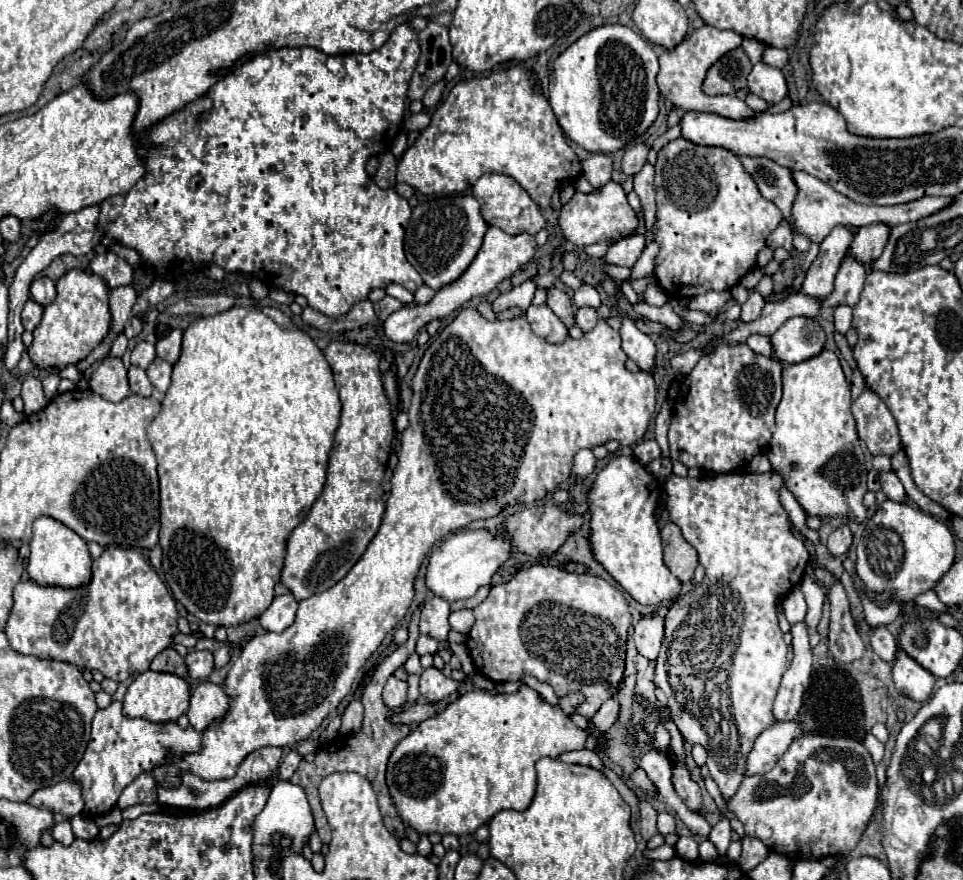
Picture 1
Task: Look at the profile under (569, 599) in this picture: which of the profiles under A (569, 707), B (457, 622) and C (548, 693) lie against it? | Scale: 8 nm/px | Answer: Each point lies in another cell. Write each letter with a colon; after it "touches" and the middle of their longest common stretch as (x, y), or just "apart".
A: touches (578, 703)
B: touches (473, 622)
C: touches (543, 682)

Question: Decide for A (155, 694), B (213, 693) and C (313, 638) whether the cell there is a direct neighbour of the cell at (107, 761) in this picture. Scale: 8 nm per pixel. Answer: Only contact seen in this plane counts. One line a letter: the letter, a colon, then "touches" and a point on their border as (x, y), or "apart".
A: touches (143, 718)
B: touches (195, 729)
C: touches (178, 754)

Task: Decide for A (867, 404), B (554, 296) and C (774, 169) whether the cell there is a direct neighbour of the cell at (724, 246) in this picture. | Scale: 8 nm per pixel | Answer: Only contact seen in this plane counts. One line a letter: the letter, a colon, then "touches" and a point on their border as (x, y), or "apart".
A: apart
B: apart
C: touches (758, 189)

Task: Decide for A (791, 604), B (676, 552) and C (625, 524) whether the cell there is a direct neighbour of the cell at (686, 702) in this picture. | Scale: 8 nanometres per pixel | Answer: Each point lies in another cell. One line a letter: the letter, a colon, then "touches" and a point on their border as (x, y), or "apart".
A: touches (788, 591)
B: touches (686, 540)
C: touches (673, 600)

